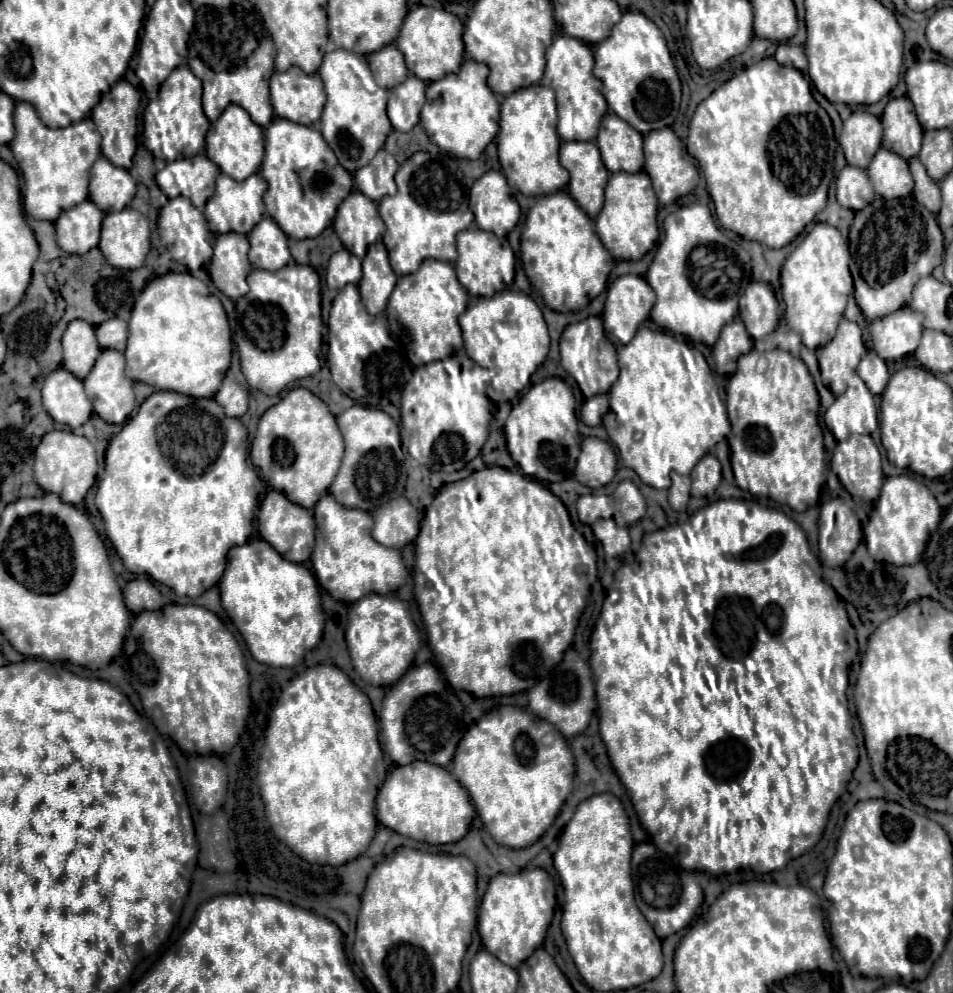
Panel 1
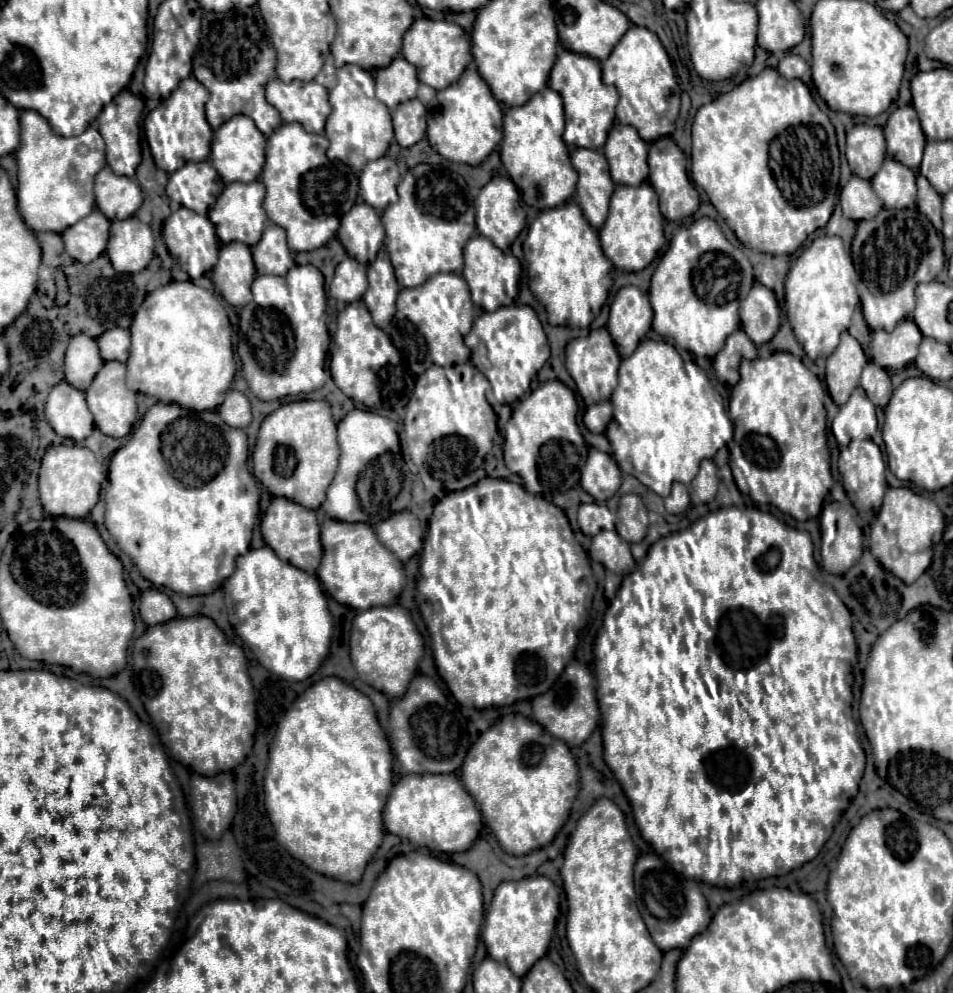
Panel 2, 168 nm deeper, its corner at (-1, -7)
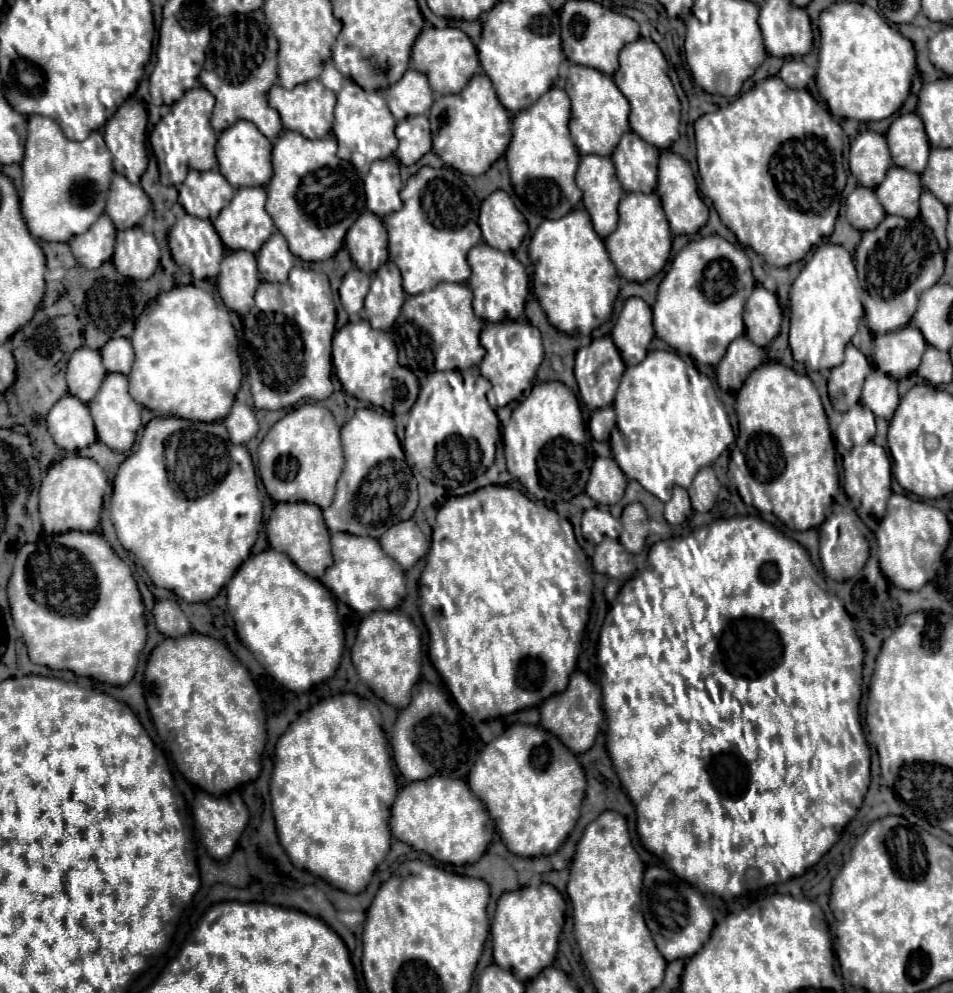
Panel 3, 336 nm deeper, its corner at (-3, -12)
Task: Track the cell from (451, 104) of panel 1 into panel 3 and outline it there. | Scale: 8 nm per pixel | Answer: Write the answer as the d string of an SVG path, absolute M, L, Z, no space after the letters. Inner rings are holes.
M475 74L463 92L435 100L429 122L433 134L433 152L447 166L471 176L485 174L491 164L505 154L511 140L511 118L503 104L499 104L493 84L485 74Z

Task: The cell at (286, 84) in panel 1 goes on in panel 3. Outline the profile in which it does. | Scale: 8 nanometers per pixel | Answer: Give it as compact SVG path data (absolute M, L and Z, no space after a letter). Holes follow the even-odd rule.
M319 80L297 84L293 90L287 90L283 86L273 86L269 90L269 104L279 112L283 126L287 130L295 130L307 138L325 138L331 132L335 92L327 90Z

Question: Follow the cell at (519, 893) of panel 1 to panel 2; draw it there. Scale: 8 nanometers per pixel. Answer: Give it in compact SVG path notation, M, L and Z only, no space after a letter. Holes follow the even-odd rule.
M525 877L521 881L505 881L495 889L491 907L485 915L483 941L491 959L505 963L517 977L523 977L537 959L547 953L551 933L560 915L559 893L547 877Z

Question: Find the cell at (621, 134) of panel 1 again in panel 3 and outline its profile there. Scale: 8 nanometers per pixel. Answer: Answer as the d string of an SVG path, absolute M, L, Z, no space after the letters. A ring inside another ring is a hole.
M635 132L623 134L611 160L625 192L651 194L655 190L659 150L641 140Z

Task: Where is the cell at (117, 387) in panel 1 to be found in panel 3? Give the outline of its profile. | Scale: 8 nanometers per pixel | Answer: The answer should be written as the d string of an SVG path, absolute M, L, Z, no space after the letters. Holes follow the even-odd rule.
M107 374L99 394L95 396L95 400L89 402L89 410L91 410L91 418L95 424L99 442L103 442L105 446L109 446L115 452L131 450L131 446L135 444L135 438L137 438L137 430L141 426L141 406L129 396L127 376Z

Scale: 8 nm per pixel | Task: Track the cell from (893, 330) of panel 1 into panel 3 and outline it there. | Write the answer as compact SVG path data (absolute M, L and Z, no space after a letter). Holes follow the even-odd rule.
M909 324L901 330L875 336L873 362L883 374L895 380L903 380L919 368L925 348L927 342L923 340L923 334L919 332L919 328Z

